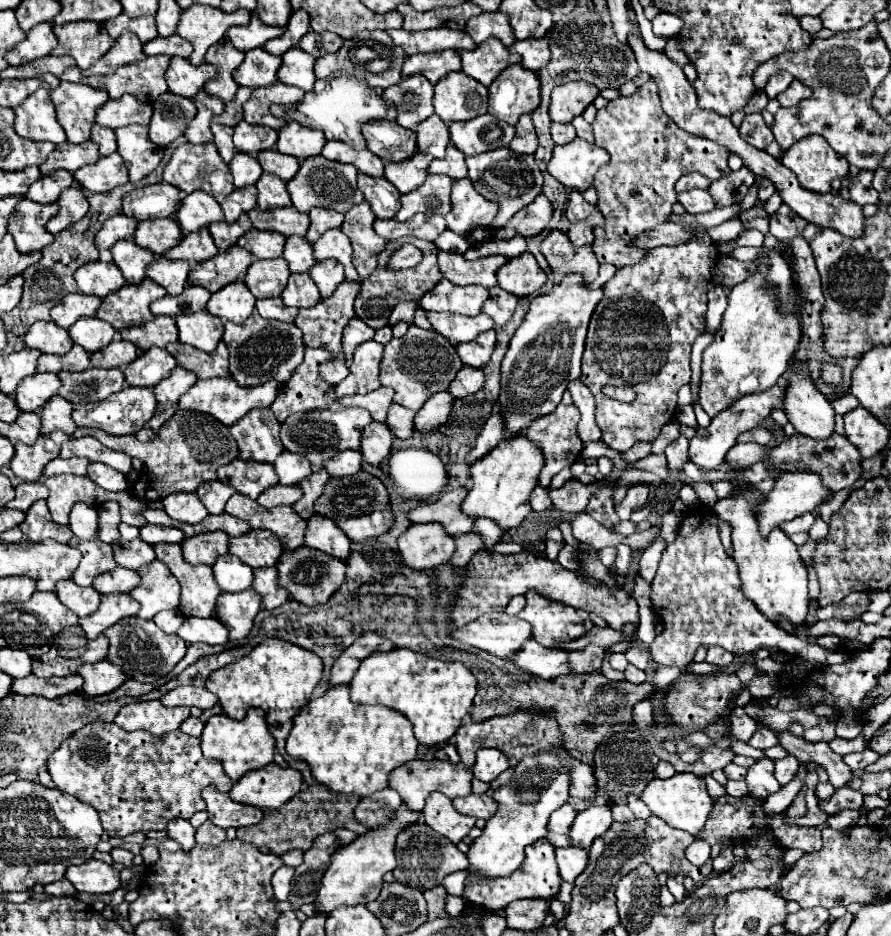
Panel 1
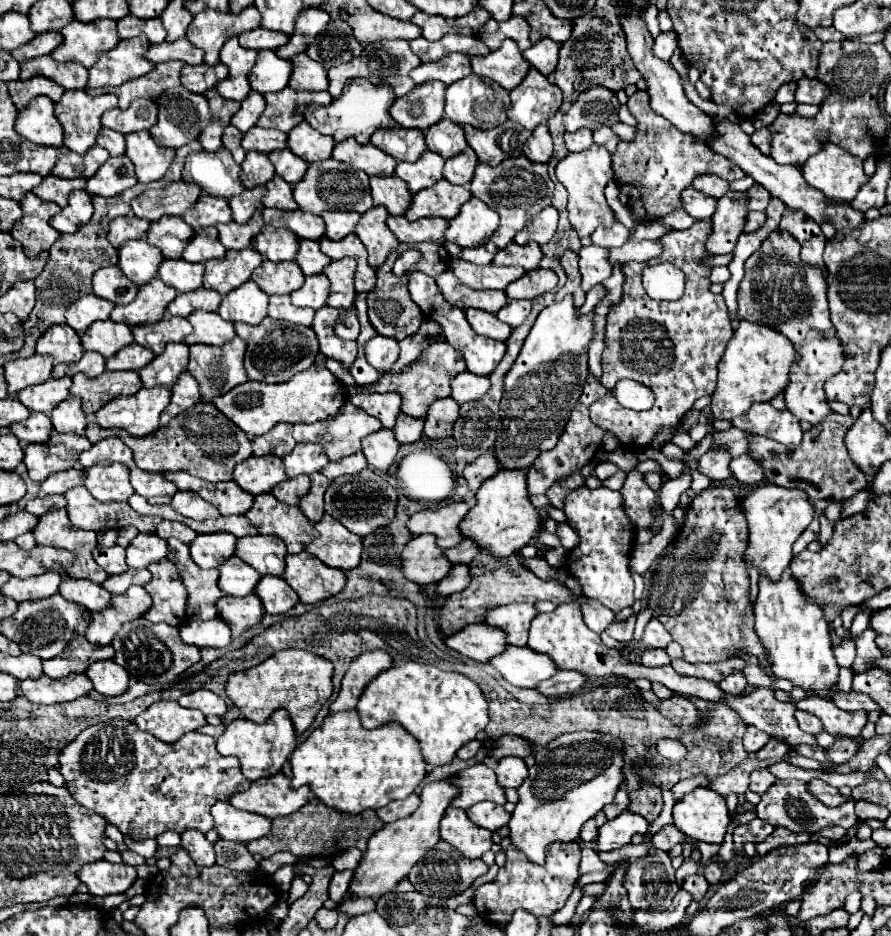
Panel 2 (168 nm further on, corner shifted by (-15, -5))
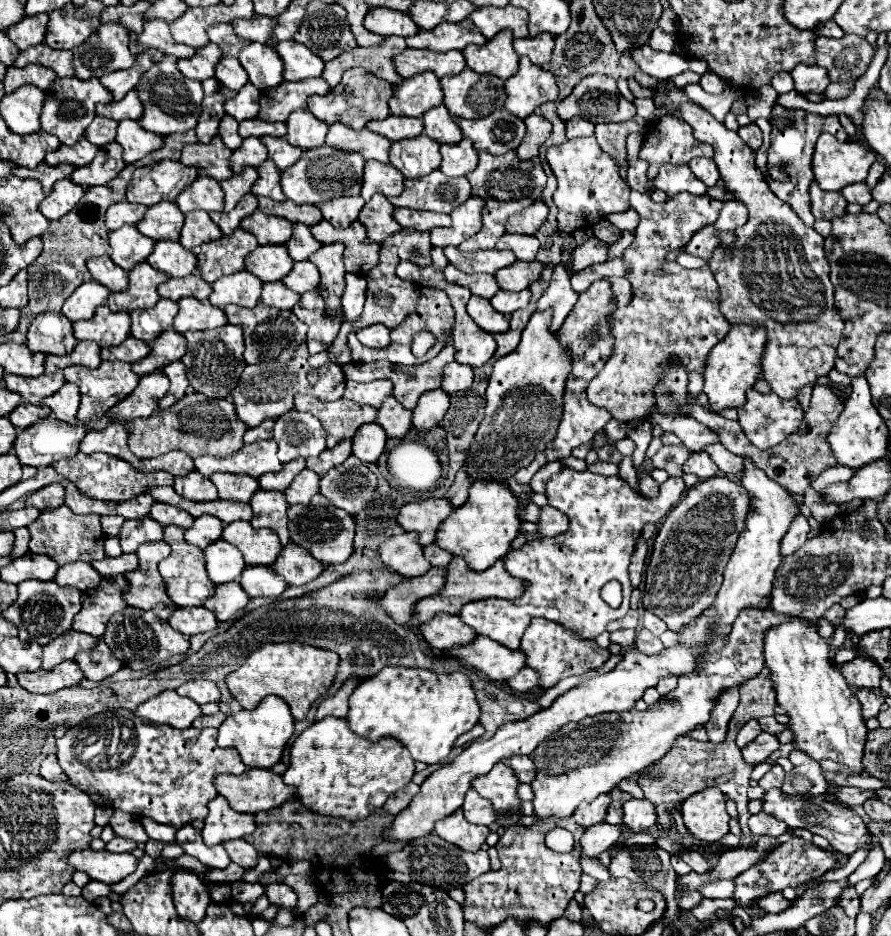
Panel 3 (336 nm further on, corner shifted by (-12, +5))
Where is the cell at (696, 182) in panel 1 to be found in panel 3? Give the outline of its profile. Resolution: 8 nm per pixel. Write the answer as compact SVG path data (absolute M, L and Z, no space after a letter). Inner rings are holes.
M698 157L698 159L692 159L688 163L688 167L692 169L692 173L696 173L696 177L700 177L700 181L704 181L708 187L714 187L720 179L720 173L716 169L716 163L712 159L706 159L706 157Z

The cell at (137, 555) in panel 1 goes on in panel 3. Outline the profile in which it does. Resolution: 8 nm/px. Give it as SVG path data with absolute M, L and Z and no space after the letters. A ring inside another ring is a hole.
M152 517L126 521L120 531L120 543L122 543L124 553L136 553L140 545L162 541L162 537L164 537L162 527L156 525L156 521L152 521Z

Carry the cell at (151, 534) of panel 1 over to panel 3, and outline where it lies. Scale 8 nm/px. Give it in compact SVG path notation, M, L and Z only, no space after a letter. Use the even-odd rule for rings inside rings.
M154 503L150 509L150 517L156 519L160 525L178 525L182 529L190 529L194 523L194 517L190 513L184 513L182 509L176 509L166 503Z

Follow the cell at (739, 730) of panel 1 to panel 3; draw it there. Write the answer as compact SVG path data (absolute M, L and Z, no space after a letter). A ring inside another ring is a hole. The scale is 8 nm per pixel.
M748 721L740 731L738 731L738 737L736 737L736 745L742 749L744 745L748 745L750 741L754 741L758 735L762 733L762 729L760 729L760 723L758 721Z

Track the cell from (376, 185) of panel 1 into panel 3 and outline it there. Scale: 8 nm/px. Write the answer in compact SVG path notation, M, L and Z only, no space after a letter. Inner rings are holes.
M366 161L364 167L364 183L362 183L362 197L370 201L374 193L382 193L386 197L400 195L404 191L404 177L400 171L392 169L392 165L384 165L378 161Z

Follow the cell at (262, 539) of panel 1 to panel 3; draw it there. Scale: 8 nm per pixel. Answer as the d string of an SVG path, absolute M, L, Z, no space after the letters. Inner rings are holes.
M244 521L226 525L222 539L242 551L246 565L272 565L282 549L280 539L272 533L272 529L254 529Z

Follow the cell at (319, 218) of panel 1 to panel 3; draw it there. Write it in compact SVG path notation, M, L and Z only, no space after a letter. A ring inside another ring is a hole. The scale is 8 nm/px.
M340 197L340 199L326 201L326 203L318 203L318 209L322 211L324 219L332 227L346 229L352 221L358 219L362 205L364 205L362 197Z

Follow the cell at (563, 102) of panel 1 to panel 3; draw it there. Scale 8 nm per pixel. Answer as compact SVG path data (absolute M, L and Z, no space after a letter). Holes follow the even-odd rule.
M604 75L584 77L574 91L558 103L558 117L562 121L584 117L592 123L620 123L634 115L634 105L620 95L616 81Z

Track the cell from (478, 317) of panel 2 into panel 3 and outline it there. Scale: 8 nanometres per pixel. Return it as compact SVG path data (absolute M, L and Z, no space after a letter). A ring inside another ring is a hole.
M472 295L468 301L468 315L488 333L504 333L508 331L510 323L508 317L504 317L502 313L496 313L490 305L488 299L484 297L476 297Z

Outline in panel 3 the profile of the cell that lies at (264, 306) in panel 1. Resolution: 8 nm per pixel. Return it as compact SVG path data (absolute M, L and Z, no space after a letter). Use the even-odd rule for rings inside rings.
M282 281L280 283L264 283L262 303L276 309L292 309L300 301L298 293L292 293Z

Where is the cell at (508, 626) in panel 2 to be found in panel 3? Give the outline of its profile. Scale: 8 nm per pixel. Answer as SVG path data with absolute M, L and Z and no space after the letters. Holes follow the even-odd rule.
M564 469L548 481L546 497L552 507L560 509L570 519L568 531L550 539L532 539L518 551L512 549L504 557L504 565L514 577L528 581L524 595L518 599L492 597L488 601L470 601L460 611L462 621L478 635L486 635L508 649L520 647L520 639L532 617L558 621L580 637L594 639L606 631L610 621L622 619L630 609L632 585L628 579L628 565L642 527L646 523L660 523L670 509L678 505L684 491L684 481L670 477L660 485L656 499L646 499L634 493L620 477ZM612 579L620 581L624 591L624 601L618 609L612 609L600 597L602 585Z

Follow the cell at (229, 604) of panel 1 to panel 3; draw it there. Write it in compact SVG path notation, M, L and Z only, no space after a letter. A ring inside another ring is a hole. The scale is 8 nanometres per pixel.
M232 581L232 583L216 585L216 593L204 603L204 607L214 611L218 621L228 621L230 617L234 617L236 611L244 609L248 601L250 597L244 593L240 583Z

